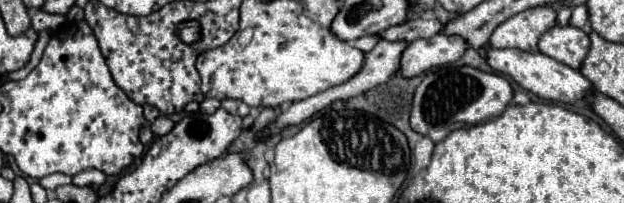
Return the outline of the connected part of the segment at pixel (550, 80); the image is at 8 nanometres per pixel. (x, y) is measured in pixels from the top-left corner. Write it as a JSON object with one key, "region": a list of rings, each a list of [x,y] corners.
{"region":[[[489,49],[489,57],[487,63],[503,73],[509,75],[513,81],[517,81],[525,91],[535,93],[541,99],[549,99],[549,101],[561,101],[561,103],[575,103],[579,99],[585,99],[587,95],[593,93],[593,85],[591,81],[577,69],[567,67],[565,63],[559,63],[539,51],[535,53],[527,53],[521,49]]]}

